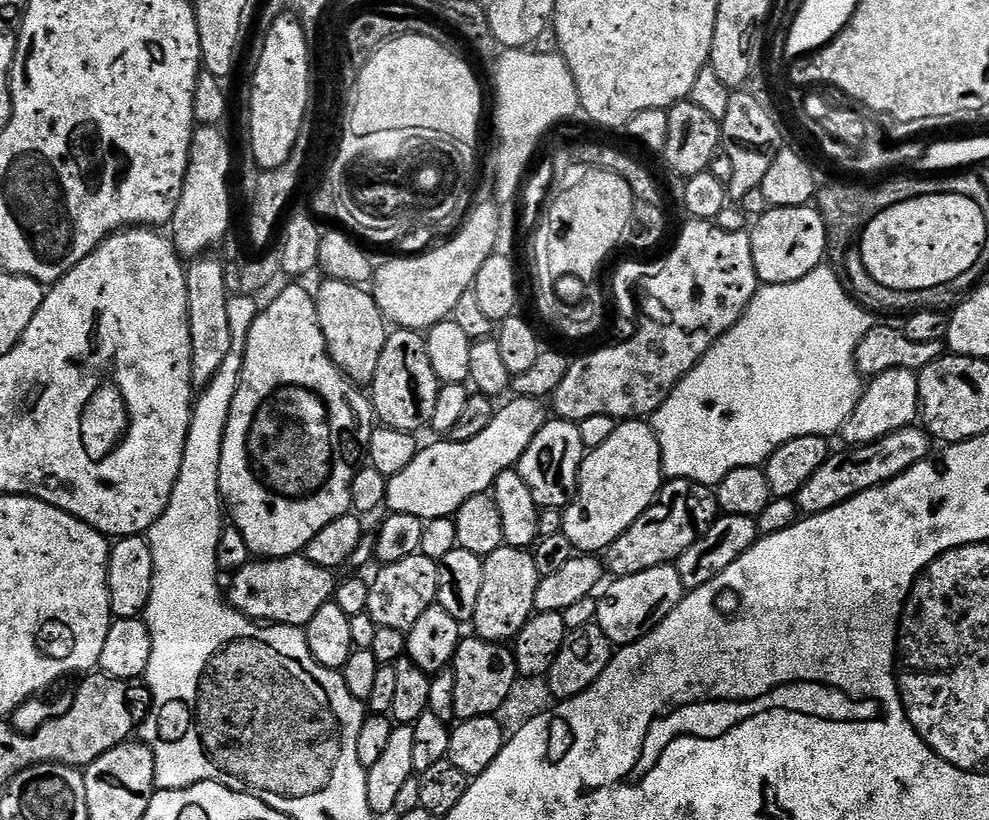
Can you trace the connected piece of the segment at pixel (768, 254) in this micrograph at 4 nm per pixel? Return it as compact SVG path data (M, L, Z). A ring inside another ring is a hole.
M815 207L773 208L751 225L754 270L761 285L789 284L806 278L813 270L825 263L824 251L830 248L826 238L826 226Z

